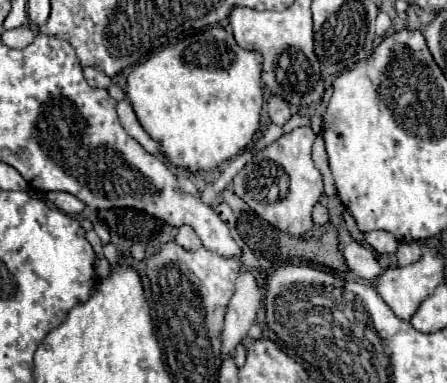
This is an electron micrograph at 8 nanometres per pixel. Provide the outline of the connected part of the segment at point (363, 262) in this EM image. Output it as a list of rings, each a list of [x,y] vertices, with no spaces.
[[[350,241],[344,247],[344,259],[346,259],[350,271],[354,271],[362,279],[372,281],[382,273],[382,267],[376,261],[374,251],[364,247],[364,245],[360,245],[360,243],[356,243],[356,241]]]

